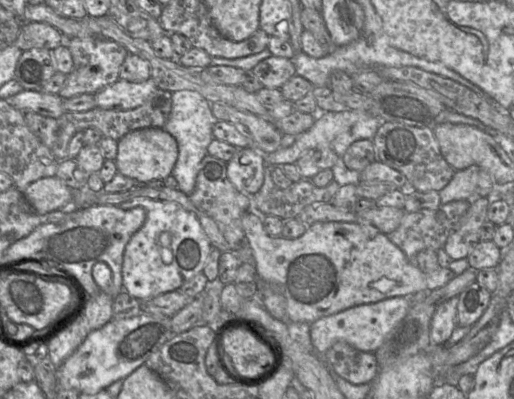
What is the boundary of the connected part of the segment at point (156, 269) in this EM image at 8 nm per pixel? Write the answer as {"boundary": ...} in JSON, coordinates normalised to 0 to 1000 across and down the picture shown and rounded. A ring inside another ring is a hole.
{"boundary":[[[263,496],[230,514],[239,526],[276,519],[286,541],[278,566],[255,594],[241,627],[237,659],[239,722],[270,754],[348,727],[350,719],[395,682],[414,624],[387,551],[342,506]]]}

